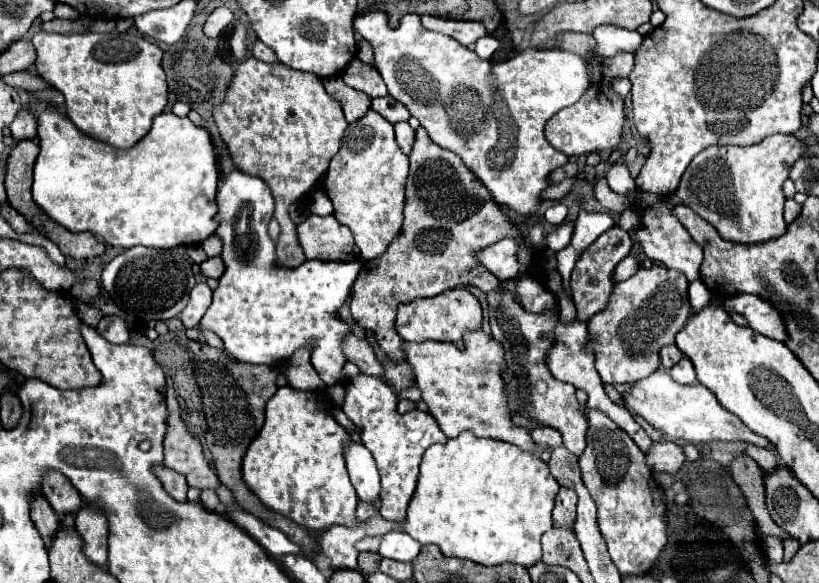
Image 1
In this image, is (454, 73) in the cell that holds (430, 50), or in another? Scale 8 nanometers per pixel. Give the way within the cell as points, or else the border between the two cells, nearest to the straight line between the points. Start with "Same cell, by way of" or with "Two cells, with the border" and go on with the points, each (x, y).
Same cell, by way of (441, 64)

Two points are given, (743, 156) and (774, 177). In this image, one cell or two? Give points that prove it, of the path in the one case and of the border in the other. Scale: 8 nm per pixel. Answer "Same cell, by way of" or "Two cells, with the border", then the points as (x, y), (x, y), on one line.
Same cell, by way of (756, 178)

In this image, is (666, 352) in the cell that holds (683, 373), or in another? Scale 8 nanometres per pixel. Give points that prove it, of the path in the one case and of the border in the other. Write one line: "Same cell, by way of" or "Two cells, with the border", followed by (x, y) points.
Two cells, with the border (668, 370), (674, 367), (674, 365), (677, 365), (680, 362), (680, 359), (682, 359), (682, 357), (685, 356)

